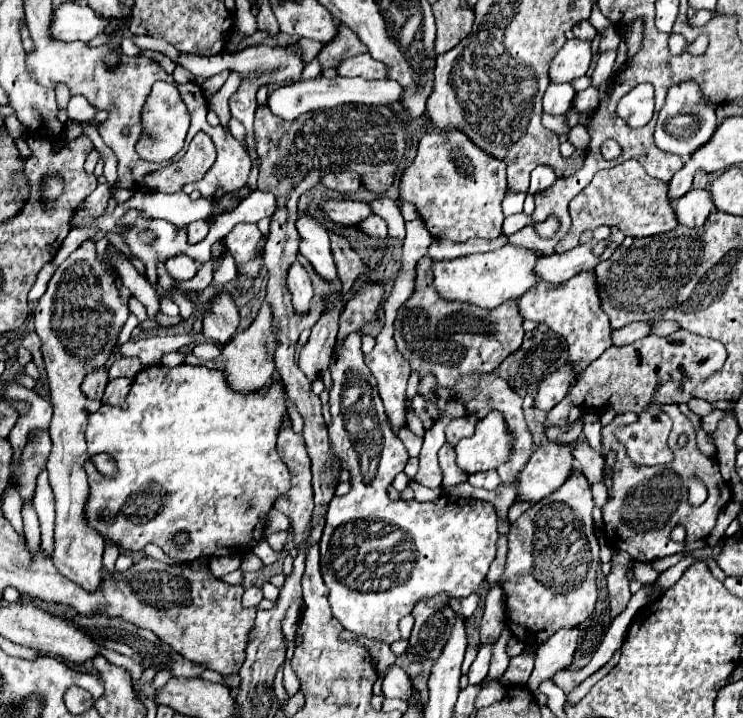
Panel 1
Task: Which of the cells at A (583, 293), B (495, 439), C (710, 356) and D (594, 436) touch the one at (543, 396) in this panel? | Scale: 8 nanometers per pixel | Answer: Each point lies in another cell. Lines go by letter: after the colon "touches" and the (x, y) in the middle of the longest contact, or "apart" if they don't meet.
A: touches (572, 367)
B: apart
C: touches (564, 395)
D: apart

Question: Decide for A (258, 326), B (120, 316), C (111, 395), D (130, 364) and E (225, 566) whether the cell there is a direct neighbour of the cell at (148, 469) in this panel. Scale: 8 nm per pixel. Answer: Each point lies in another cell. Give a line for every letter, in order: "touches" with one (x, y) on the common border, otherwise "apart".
A: touches (231, 384)
B: touches (86, 503)
C: touches (126, 399)
D: touches (137, 372)
E: touches (224, 555)

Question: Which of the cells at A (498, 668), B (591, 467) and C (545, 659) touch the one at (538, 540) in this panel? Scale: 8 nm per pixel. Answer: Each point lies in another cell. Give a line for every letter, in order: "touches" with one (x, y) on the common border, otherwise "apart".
A: touches (510, 629)
B: touches (583, 475)
C: touches (555, 632)

